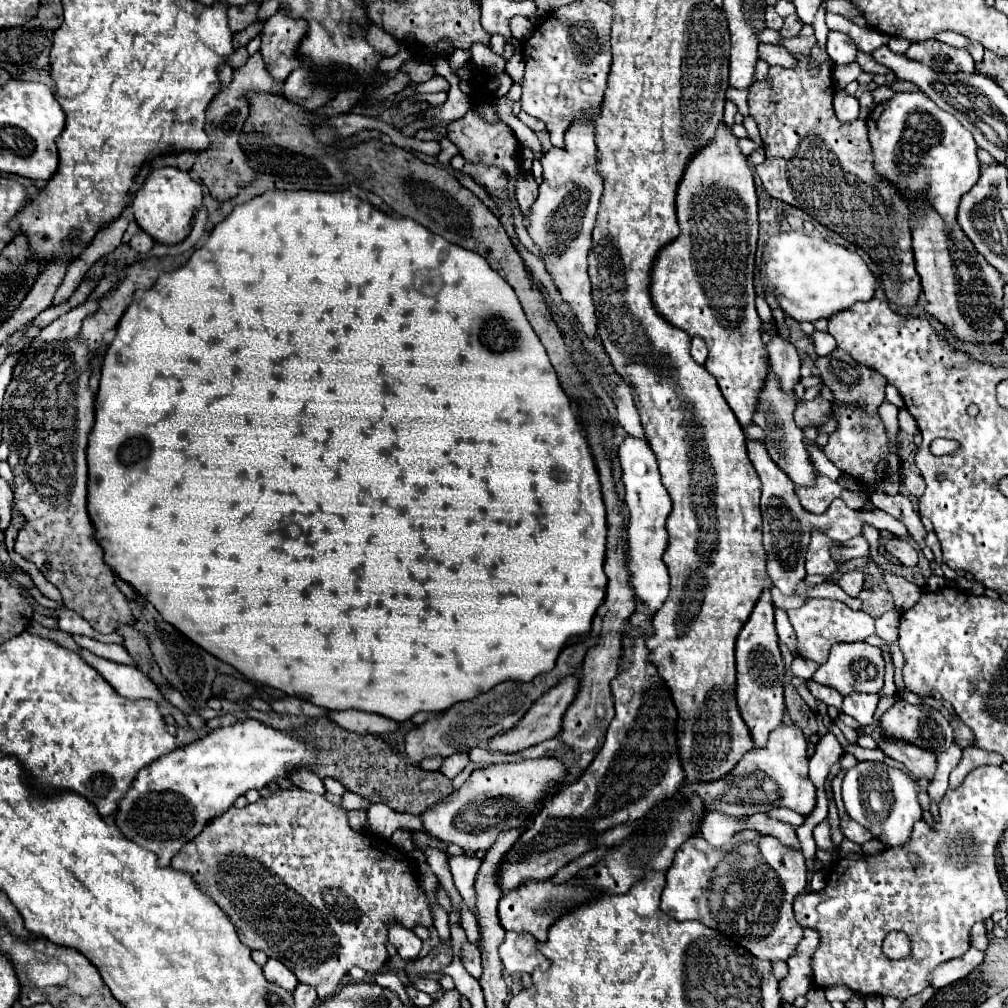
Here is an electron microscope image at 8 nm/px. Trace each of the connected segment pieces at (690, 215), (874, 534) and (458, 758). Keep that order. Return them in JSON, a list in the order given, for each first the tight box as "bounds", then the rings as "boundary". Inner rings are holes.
[{"bounds":[650,124,766,428],"boundary":[[[726,124],[718,126],[716,138],[702,148],[686,166],[684,178],[678,186],[676,216],[680,224],[680,236],[660,250],[650,280],[652,302],[656,310],[672,322],[672,326],[688,332],[690,336],[702,336],[710,348],[706,370],[718,380],[718,386],[736,414],[738,422],[746,428],[752,424],[758,394],[766,378],[764,344],[760,338],[762,320],[754,308],[754,254],[758,240],[758,206],[752,172],[746,156],[738,148],[738,138]]]},{"bounds":[863,526,880,554],"boundary":[[[864,526],[864,532],[863,535],[867,539],[869,546],[870,546],[870,554],[876,553],[879,548],[878,539],[880,537],[880,533],[871,526]]]},{"bounds":[440,754,468,778],"boundary":[[[454,754],[454,756],[448,756],[442,766],[440,766],[440,772],[448,778],[454,778],[456,774],[460,774],[464,770],[464,766],[468,764],[468,756],[466,754]]]}]

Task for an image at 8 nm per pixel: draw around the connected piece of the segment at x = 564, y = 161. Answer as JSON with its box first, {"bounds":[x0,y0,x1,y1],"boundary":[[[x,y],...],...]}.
{"bounds":[528,110,602,340],"boundary":[[[600,110],[592,116],[592,120],[586,120],[584,116],[576,116],[572,126],[566,132],[566,148],[552,148],[544,154],[542,166],[544,166],[544,182],[540,184],[540,194],[536,202],[528,210],[528,234],[534,240],[534,244],[540,248],[540,260],[546,264],[546,272],[550,274],[554,286],[558,288],[562,300],[568,304],[572,318],[580,326],[580,332],[584,332],[590,340],[598,338],[598,326],[596,326],[596,308],[592,302],[592,286],[588,278],[588,252],[592,248],[592,228],[598,214],[598,204],[602,196],[602,180],[596,172],[596,144],[594,144],[594,122],[598,118]]]}

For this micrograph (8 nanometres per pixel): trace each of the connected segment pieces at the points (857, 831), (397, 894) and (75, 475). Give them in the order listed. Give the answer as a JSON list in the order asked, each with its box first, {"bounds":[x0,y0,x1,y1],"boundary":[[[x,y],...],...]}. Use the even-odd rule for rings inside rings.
[{"bounds":[840,820,872,844],"boundary":[[[840,820],[840,830],[842,830],[844,838],[848,838],[850,842],[856,842],[856,844],[864,844],[864,842],[872,840],[872,834],[868,830],[864,830],[864,826],[860,826],[852,820]]]},{"bounds":[172,788,432,998],"boundary":[[[300,788],[276,790],[268,798],[260,798],[258,802],[246,804],[244,808],[232,806],[222,816],[218,816],[212,822],[208,822],[208,826],[202,830],[202,834],[196,836],[192,842],[188,842],[172,858],[172,868],[192,874],[194,882],[198,884],[198,888],[204,894],[208,894],[222,908],[222,912],[236,926],[236,932],[240,934],[240,940],[250,950],[262,950],[270,958],[280,960],[284,966],[288,966],[296,974],[296,978],[300,982],[314,986],[320,998],[332,996],[336,992],[342,976],[348,974],[348,970],[354,968],[354,966],[360,966],[360,968],[364,968],[366,972],[372,972],[372,974],[376,974],[382,968],[382,964],[388,960],[388,954],[386,954],[386,948],[384,948],[386,942],[388,942],[388,934],[386,934],[388,920],[396,920],[396,922],[400,922],[402,926],[408,926],[408,928],[414,928],[418,924],[422,924],[426,928],[432,926],[432,914],[430,914],[430,908],[426,904],[424,892],[418,888],[410,858],[404,856],[404,854],[398,854],[396,848],[392,844],[384,842],[384,840],[354,832],[348,826],[348,812],[342,806],[336,806],[336,804],[328,802],[322,794],[312,794],[312,792],[306,792],[306,790],[300,790]]]},{"bounds":[2,338,134,634],"boundary":[[[78,338],[54,340],[36,344],[20,354],[12,382],[6,388],[2,404],[2,428],[4,442],[10,448],[12,474],[14,474],[14,500],[12,514],[24,518],[24,526],[18,530],[14,550],[26,560],[34,562],[36,568],[52,582],[60,594],[66,608],[78,612],[90,626],[98,632],[110,634],[122,624],[134,624],[130,602],[116,586],[112,570],[102,560],[102,548],[94,540],[94,526],[86,510],[86,482],[88,482],[88,464],[86,464],[86,444],[88,432],[94,424],[94,394],[90,388],[90,350]]]}]

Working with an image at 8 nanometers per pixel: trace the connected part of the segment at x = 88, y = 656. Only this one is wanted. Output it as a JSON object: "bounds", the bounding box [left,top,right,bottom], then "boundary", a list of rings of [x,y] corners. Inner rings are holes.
{"bounds":[78,648,166,702],"boundary":[[[78,648],[78,654],[84,658],[86,664],[94,666],[94,670],[98,670],[100,676],[106,678],[106,682],[116,692],[120,692],[122,696],[132,698],[132,700],[150,698],[150,700],[156,700],[156,702],[166,702],[162,698],[162,694],[156,690],[156,684],[150,678],[146,678],[146,674],[142,674],[138,668],[98,658],[96,654],[92,654],[86,648]]]}

